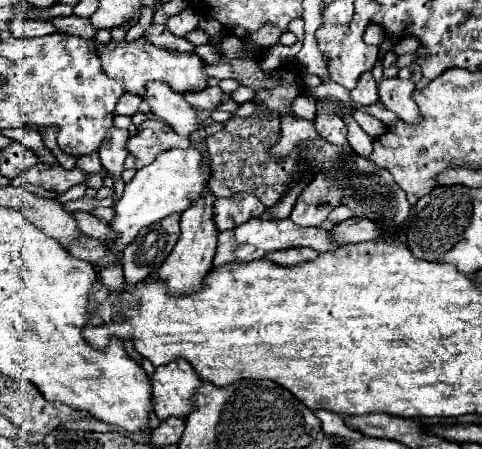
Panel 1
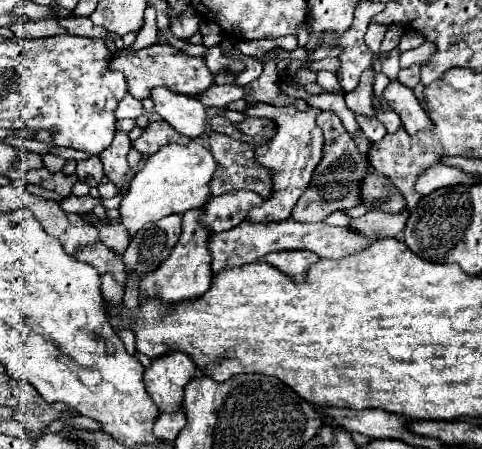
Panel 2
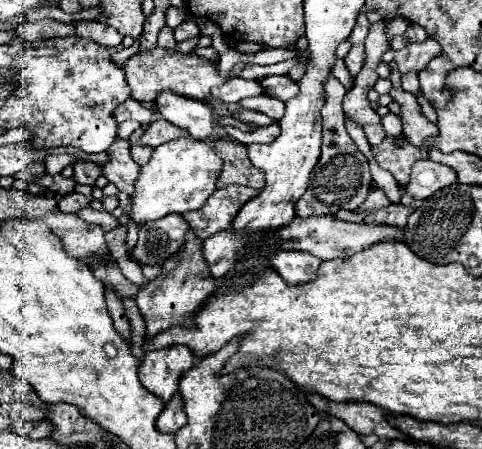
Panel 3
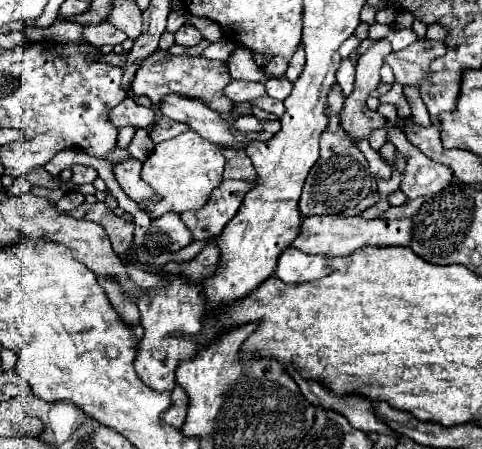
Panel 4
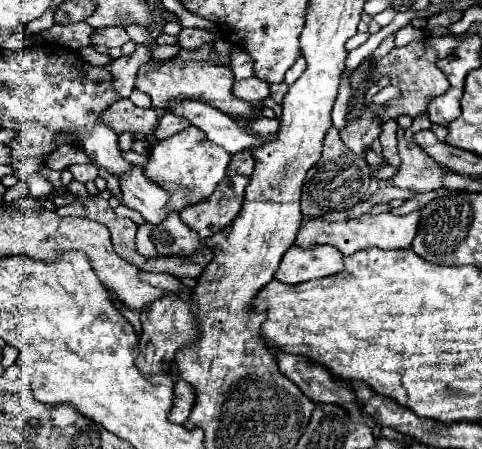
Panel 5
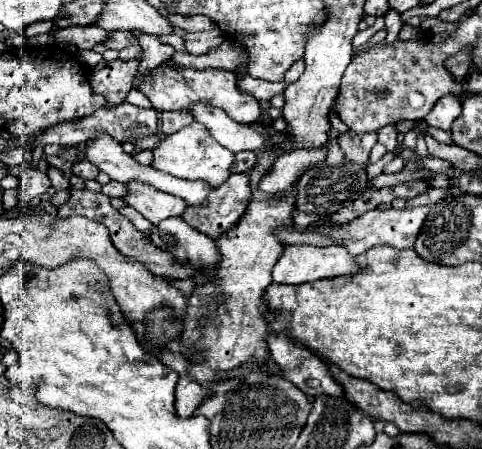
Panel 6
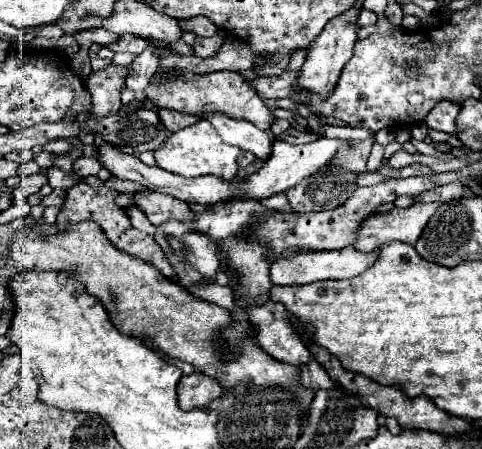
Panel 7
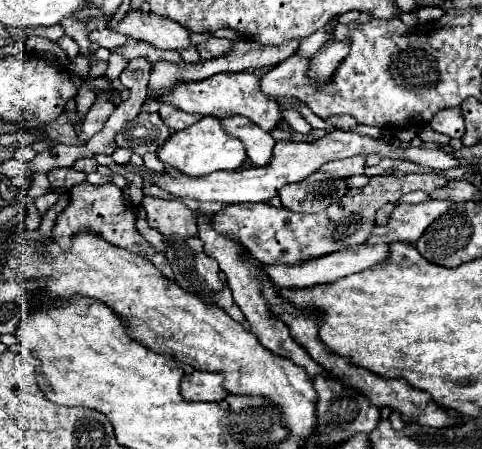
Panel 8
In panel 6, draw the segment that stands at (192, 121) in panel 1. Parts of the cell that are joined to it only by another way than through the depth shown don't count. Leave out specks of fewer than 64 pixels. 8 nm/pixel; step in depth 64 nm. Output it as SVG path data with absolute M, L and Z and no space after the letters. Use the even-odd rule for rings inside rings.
M192 104L188 112L194 116L196 122L204 124L208 128L210 136L228 148L230 152L240 152L240 150L252 150L260 152L266 148L264 136L250 124L240 124L234 122L230 116L224 116L220 108L208 108L208 104Z

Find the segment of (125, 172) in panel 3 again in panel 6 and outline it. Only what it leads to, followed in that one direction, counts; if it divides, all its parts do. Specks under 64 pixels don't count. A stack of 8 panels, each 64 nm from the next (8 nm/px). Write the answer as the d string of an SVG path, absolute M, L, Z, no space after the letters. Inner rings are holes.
M132 180L126 184L126 188L128 192L124 196L124 202L134 210L138 210L152 224L158 224L170 216L180 216L186 208L186 204L180 198L164 194L158 188L150 188L148 184Z

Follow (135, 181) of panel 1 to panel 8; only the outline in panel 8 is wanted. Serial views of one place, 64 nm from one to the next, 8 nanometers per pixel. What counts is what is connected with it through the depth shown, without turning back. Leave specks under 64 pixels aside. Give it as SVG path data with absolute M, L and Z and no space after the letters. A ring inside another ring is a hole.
M204 116L200 122L184 128L180 132L174 132L166 140L166 144L158 150L158 160L164 162L170 168L176 168L178 172L182 172L186 176L196 178L196 176L206 176L206 174L212 174L212 172L218 172L218 170L234 172L244 164L246 154L244 154L244 146L240 144L240 140L230 138L220 128L218 118Z

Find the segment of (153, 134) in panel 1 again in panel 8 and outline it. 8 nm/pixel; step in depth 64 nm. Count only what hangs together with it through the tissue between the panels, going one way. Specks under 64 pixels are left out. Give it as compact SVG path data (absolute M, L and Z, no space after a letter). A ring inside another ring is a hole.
M160 104L158 114L164 120L164 124L168 124L170 130L184 130L202 118L200 114L186 114L186 112L182 112L170 104Z

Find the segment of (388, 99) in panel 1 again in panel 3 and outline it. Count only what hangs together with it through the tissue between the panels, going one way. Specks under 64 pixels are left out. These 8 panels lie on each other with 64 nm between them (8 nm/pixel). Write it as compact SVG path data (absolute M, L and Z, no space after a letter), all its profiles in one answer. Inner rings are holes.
M392 88L388 92L396 104L400 104L400 118L404 124L404 138L408 138L414 146L422 148L426 138L436 136L438 128L432 124L422 112L420 104L416 102L416 96L410 92L404 92L402 88Z

